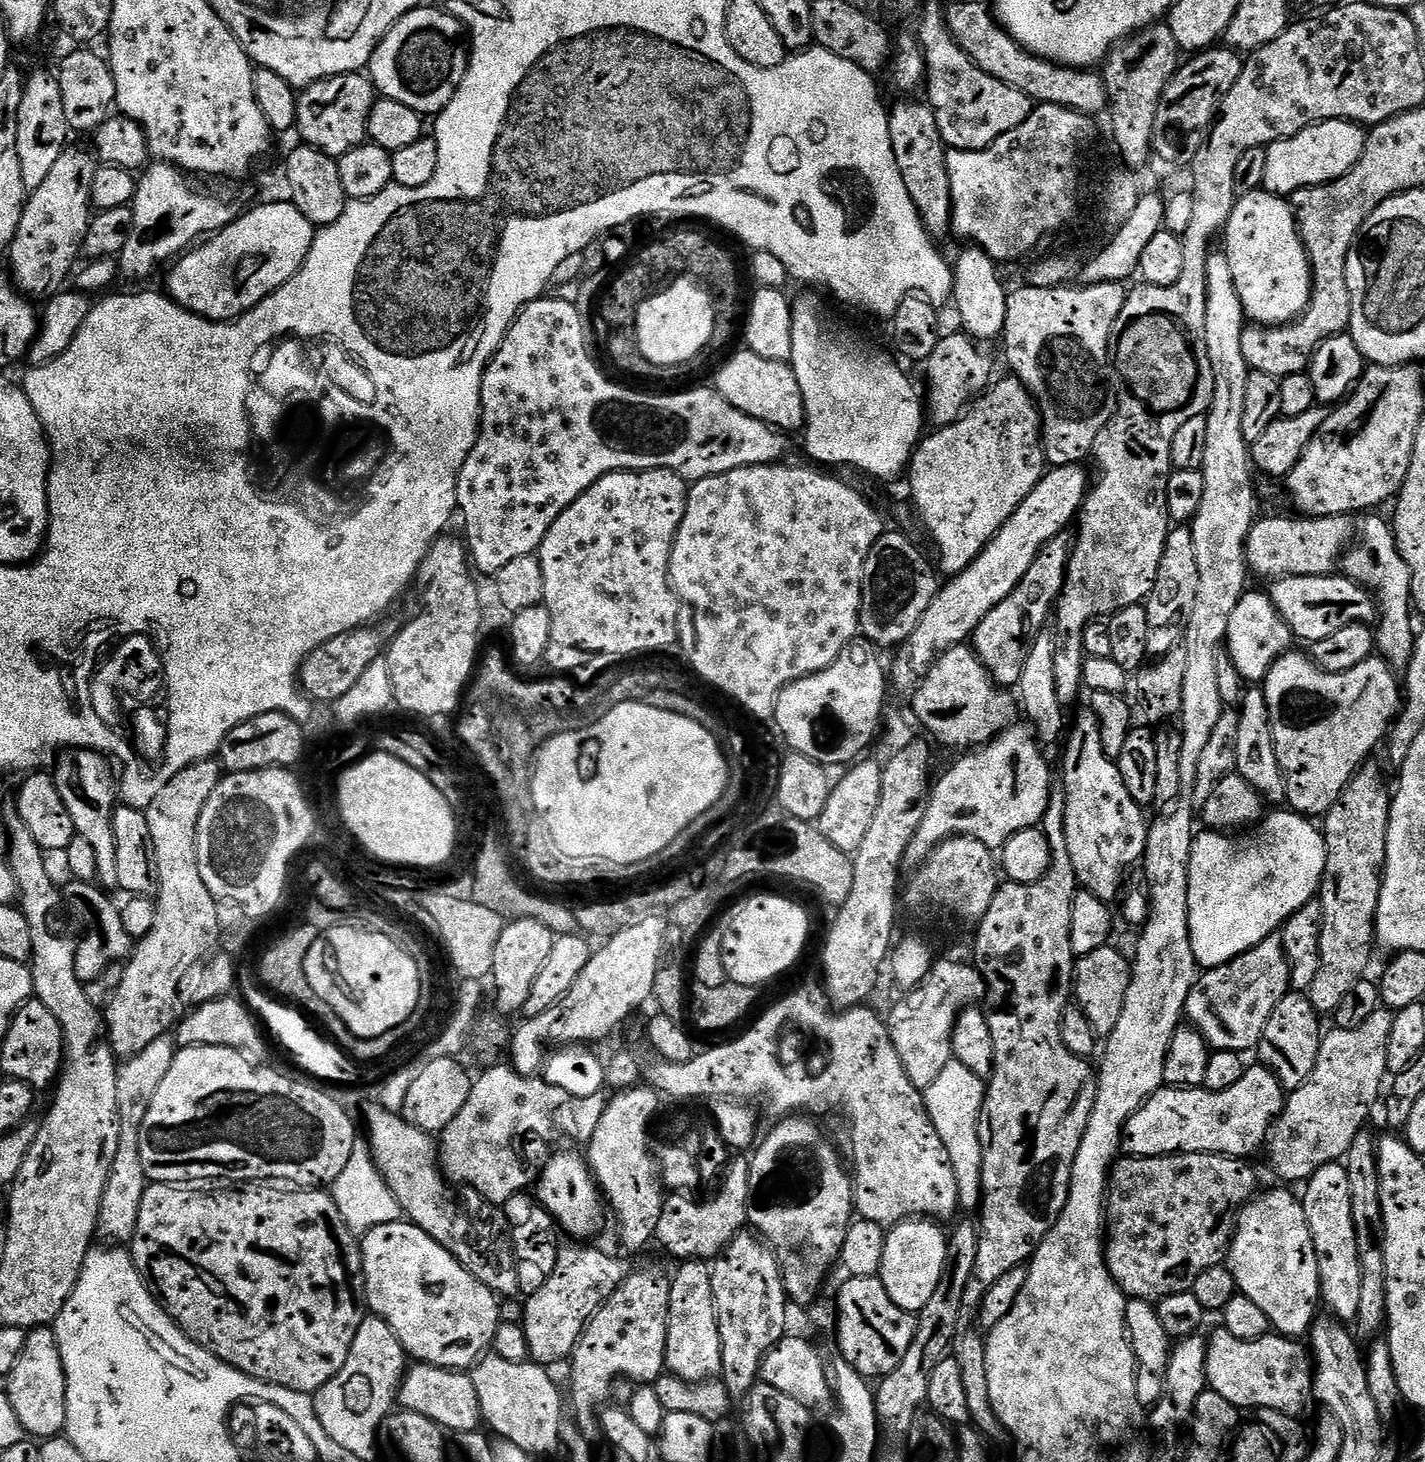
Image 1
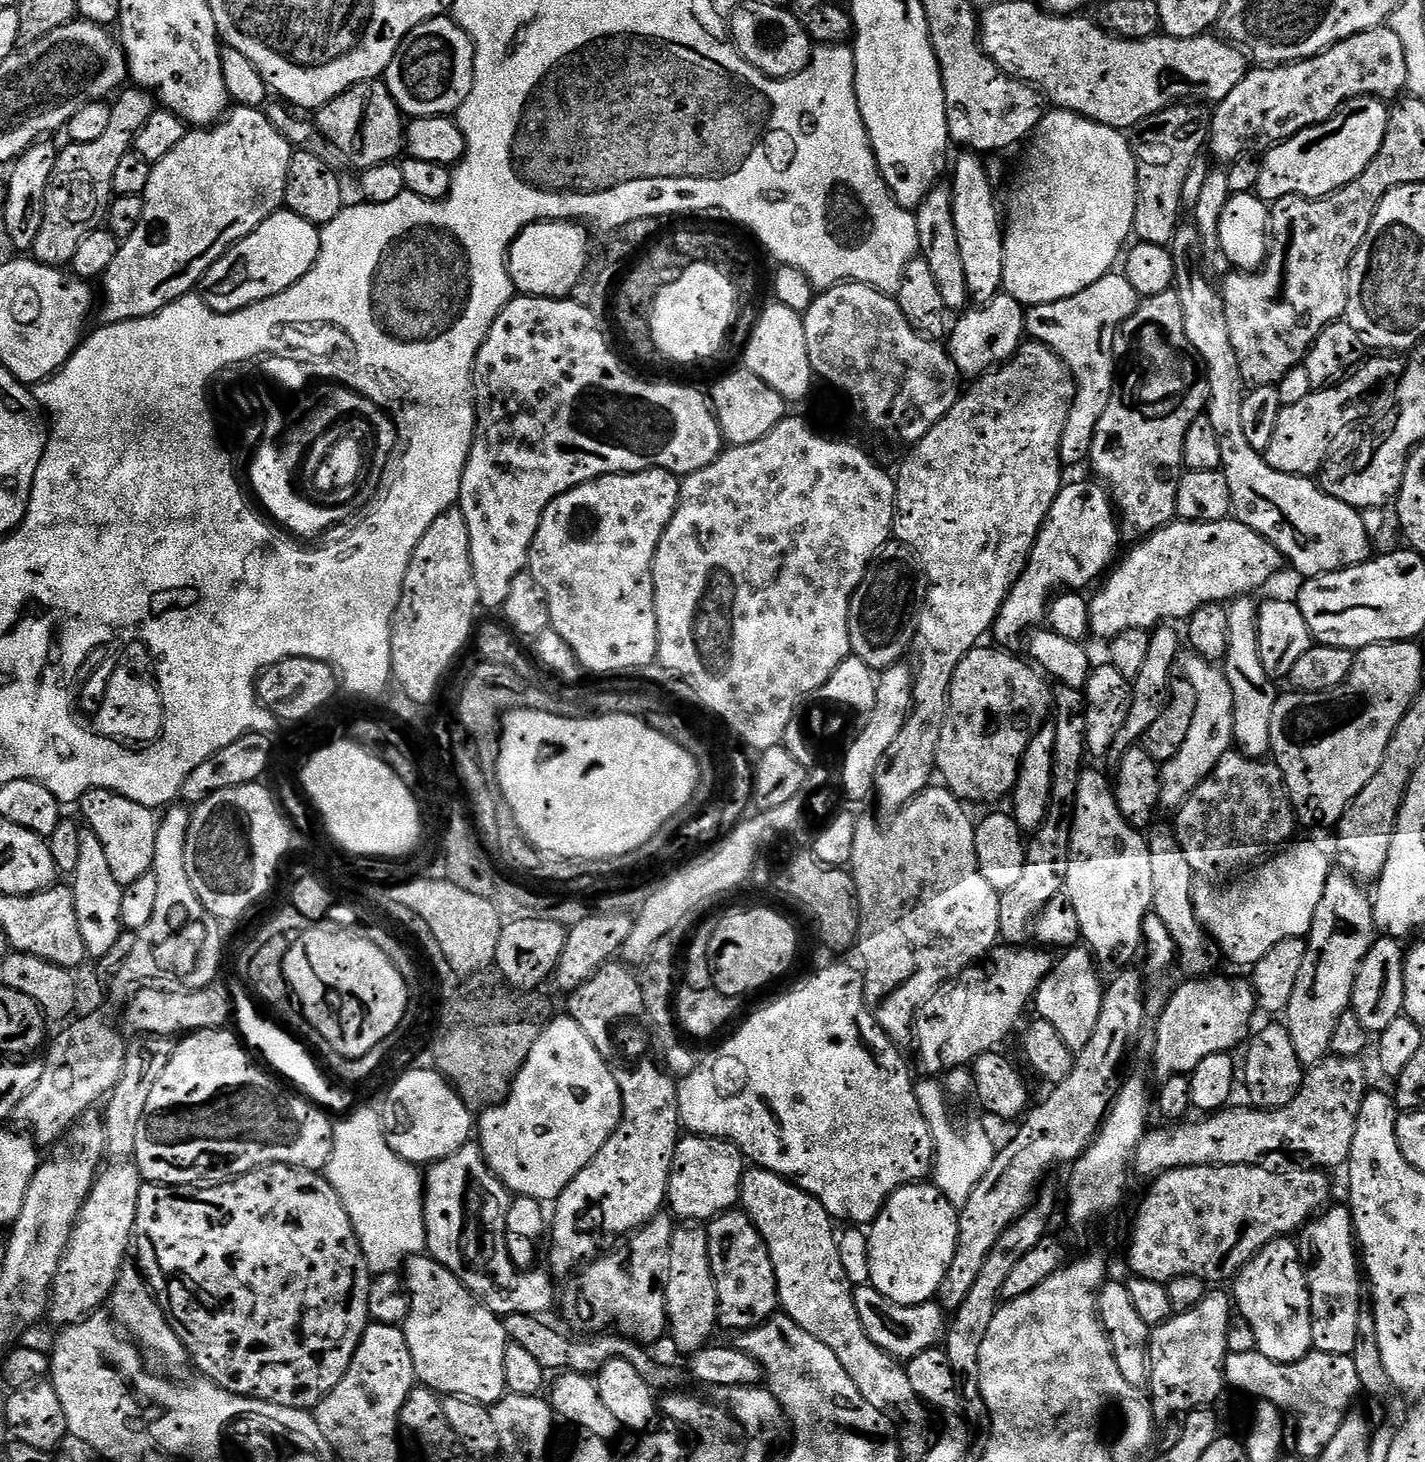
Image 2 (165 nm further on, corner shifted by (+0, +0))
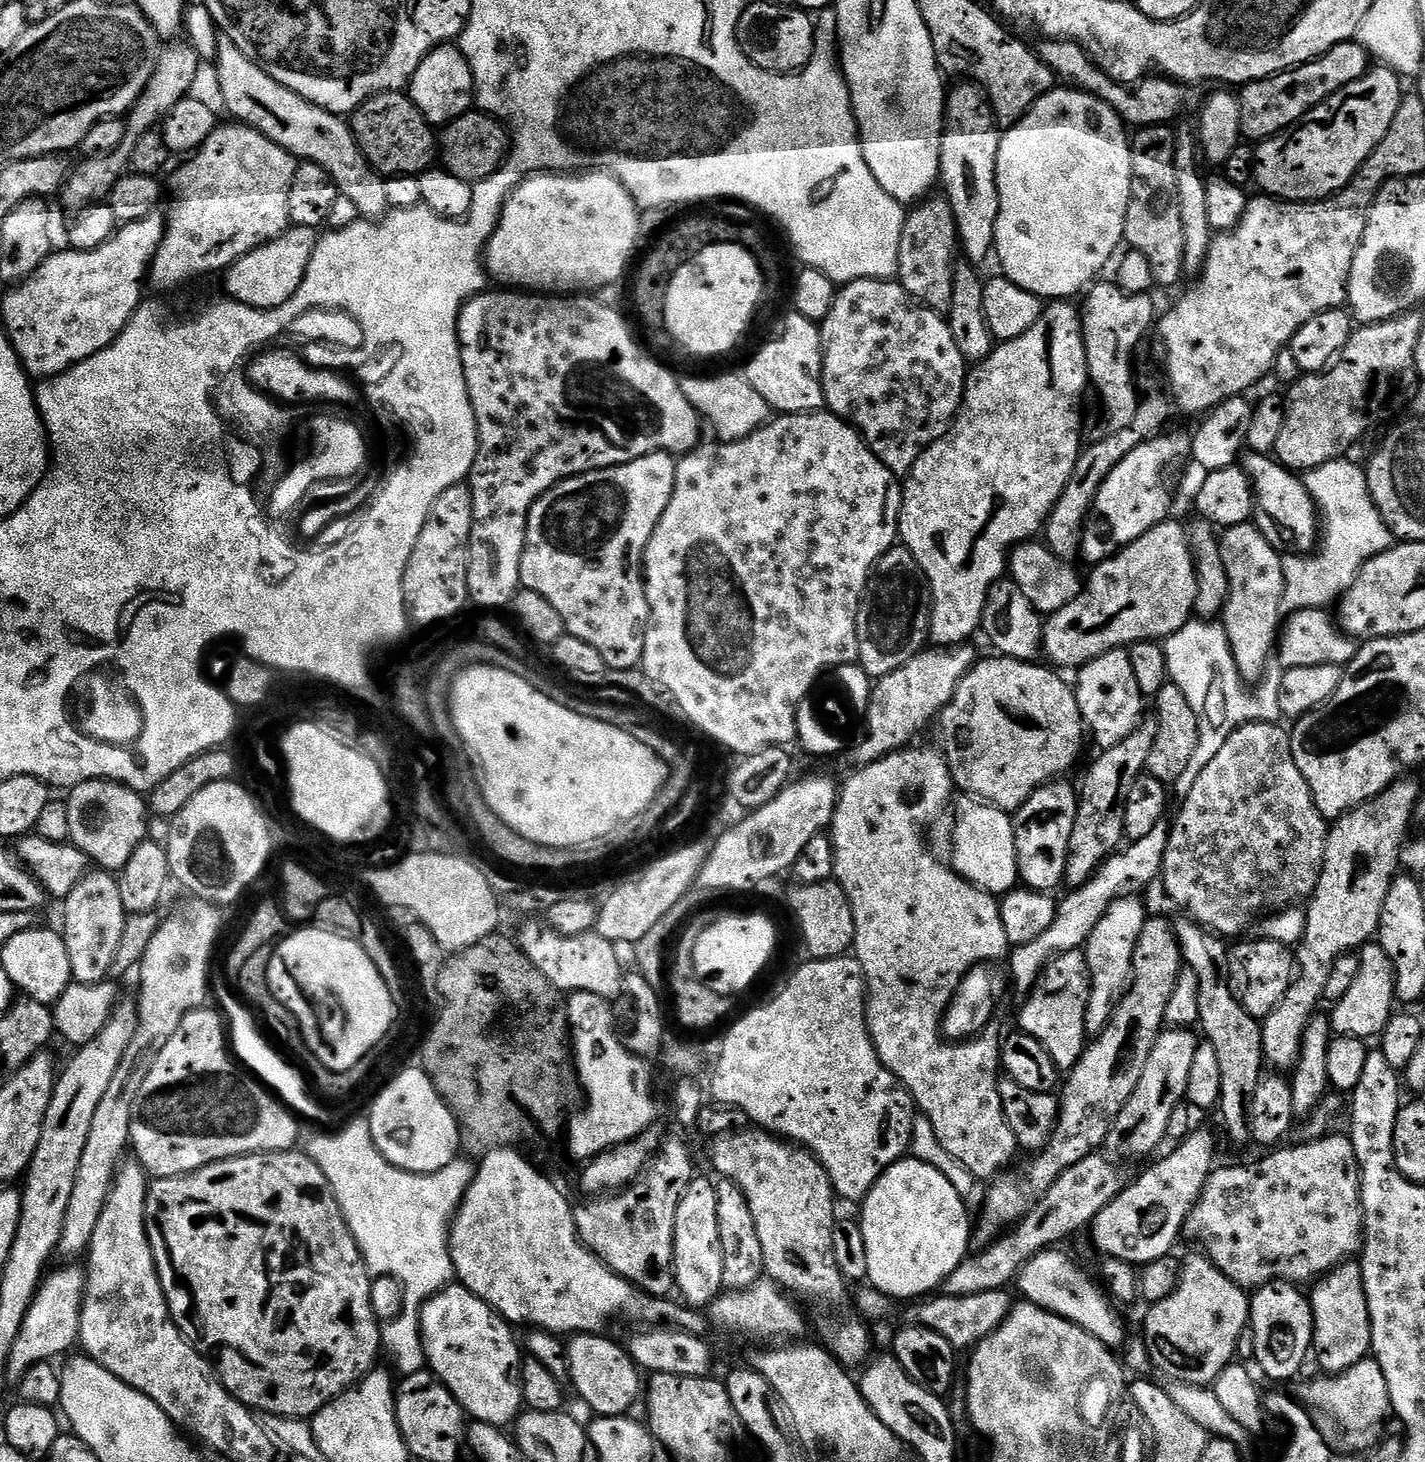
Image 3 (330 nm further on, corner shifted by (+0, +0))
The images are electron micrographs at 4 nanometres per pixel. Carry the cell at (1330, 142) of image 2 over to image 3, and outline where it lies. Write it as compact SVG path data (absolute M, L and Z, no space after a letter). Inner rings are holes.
M1373 67L1358 82L1350 82L1326 102L1306 113L1297 124L1263 141L1255 149L1254 184L1263 195L1289 202L1327 200L1342 191L1356 171L1386 138L1402 99L1401 77L1391 68Z

